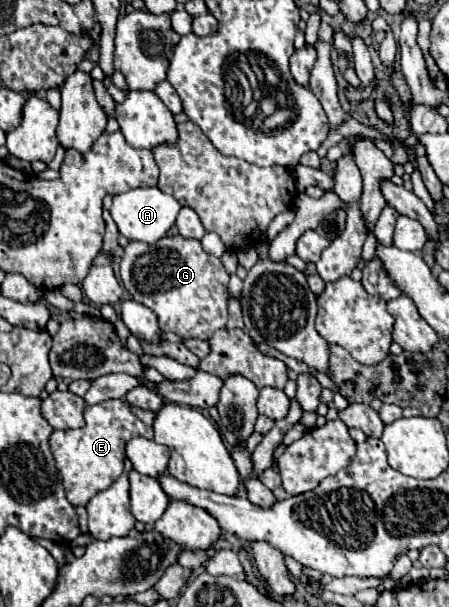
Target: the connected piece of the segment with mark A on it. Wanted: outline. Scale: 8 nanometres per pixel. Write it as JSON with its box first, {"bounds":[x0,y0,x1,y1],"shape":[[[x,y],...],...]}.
{"bounds":[111,186,181,244],"shape":[[[151,186],[151,188],[133,188],[133,190],[127,190],[125,194],[117,194],[113,198],[111,216],[113,216],[119,232],[127,240],[139,240],[139,242],[155,244],[175,224],[179,210],[181,210],[181,204],[173,196],[161,192],[157,186]]]}

